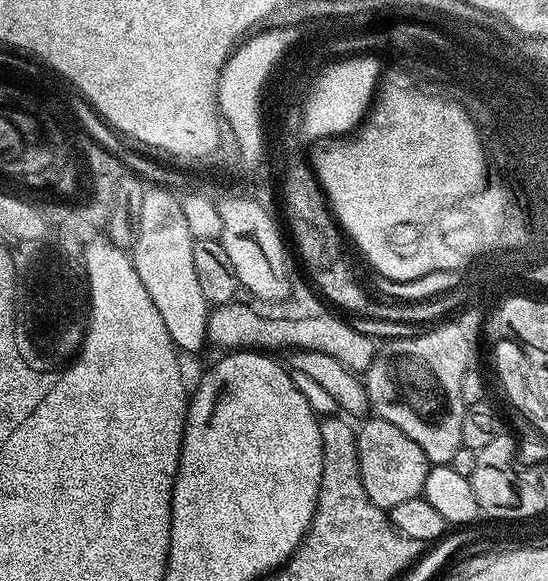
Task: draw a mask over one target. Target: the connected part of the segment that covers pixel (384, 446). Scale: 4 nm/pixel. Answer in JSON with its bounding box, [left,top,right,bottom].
[355,416,429,512]

